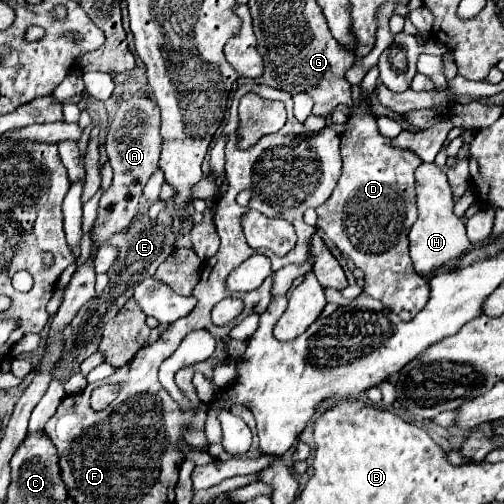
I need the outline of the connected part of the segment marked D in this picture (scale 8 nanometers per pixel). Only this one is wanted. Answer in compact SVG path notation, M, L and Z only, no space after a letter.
M359 98L341 134L343 172L331 198L317 208L321 228L343 256L365 272L365 292L381 300L401 320L411 320L429 300L429 282L413 270L407 234L417 220L415 168L423 162L415 152L397 148L377 128L369 98Z

